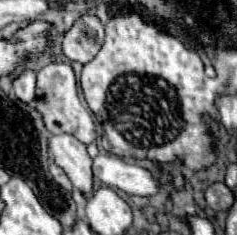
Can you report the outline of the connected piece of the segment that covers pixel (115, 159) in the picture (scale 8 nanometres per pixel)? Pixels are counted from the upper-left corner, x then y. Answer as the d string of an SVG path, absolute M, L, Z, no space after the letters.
M99 154L93 160L93 176L105 186L119 188L127 194L153 196L157 192L153 172L135 164L127 164L125 160L113 154Z

